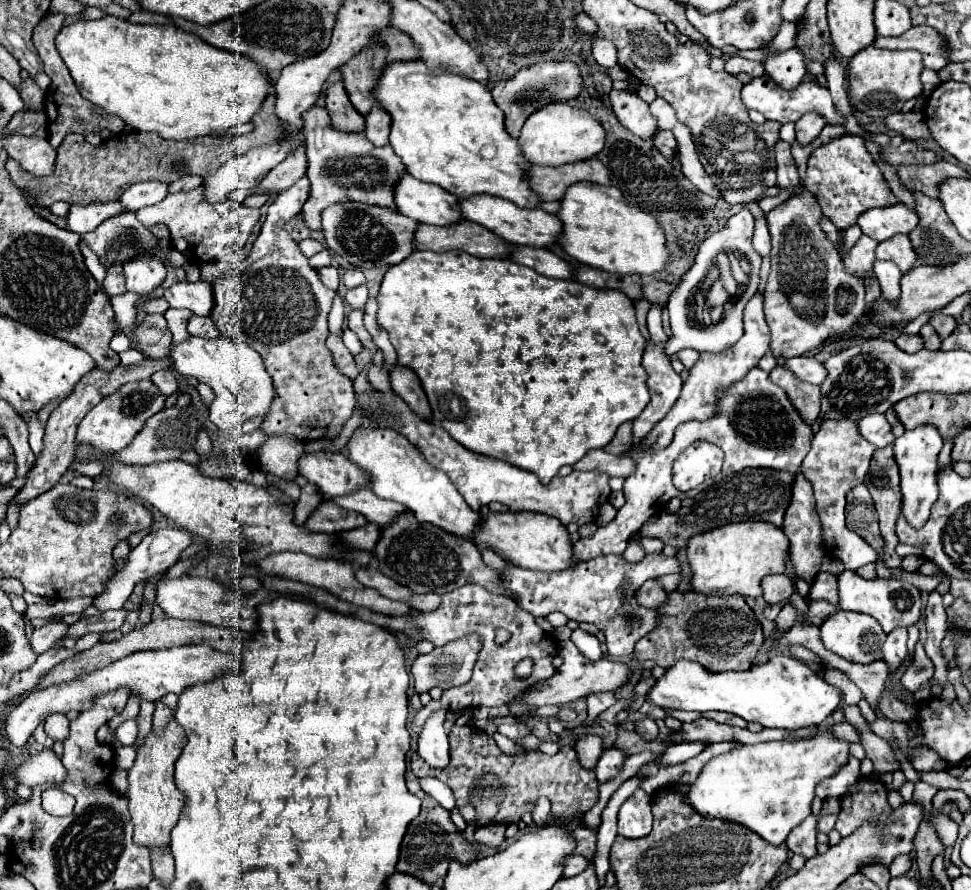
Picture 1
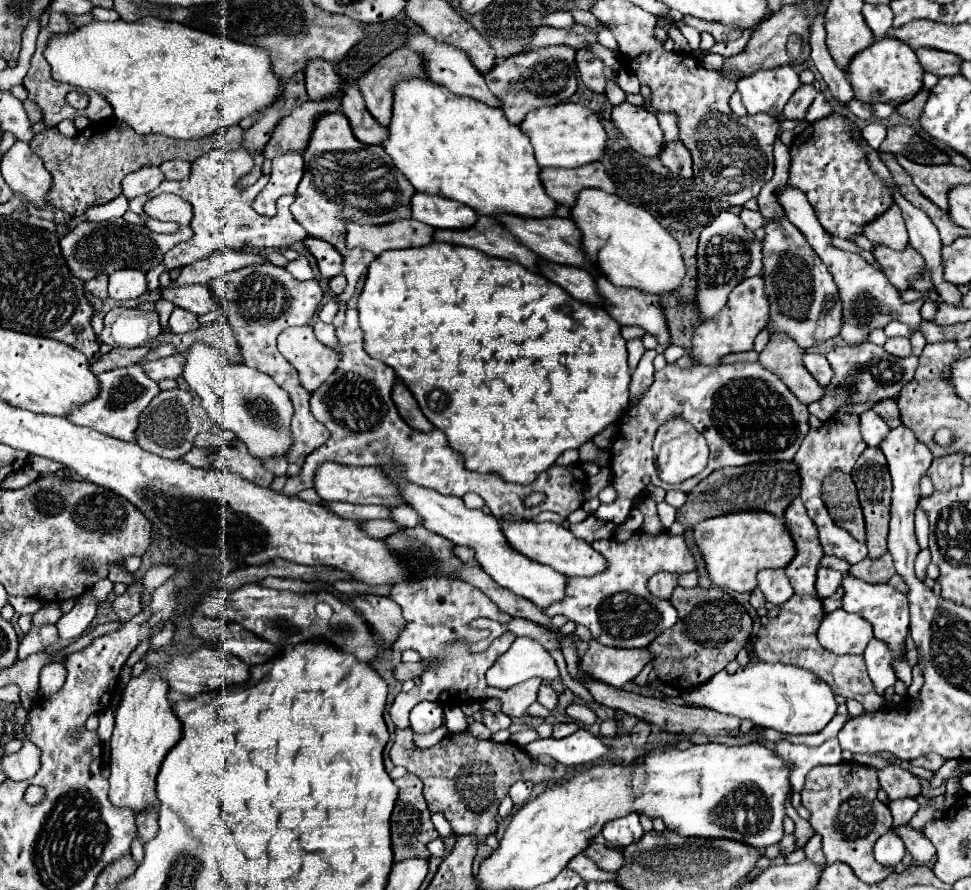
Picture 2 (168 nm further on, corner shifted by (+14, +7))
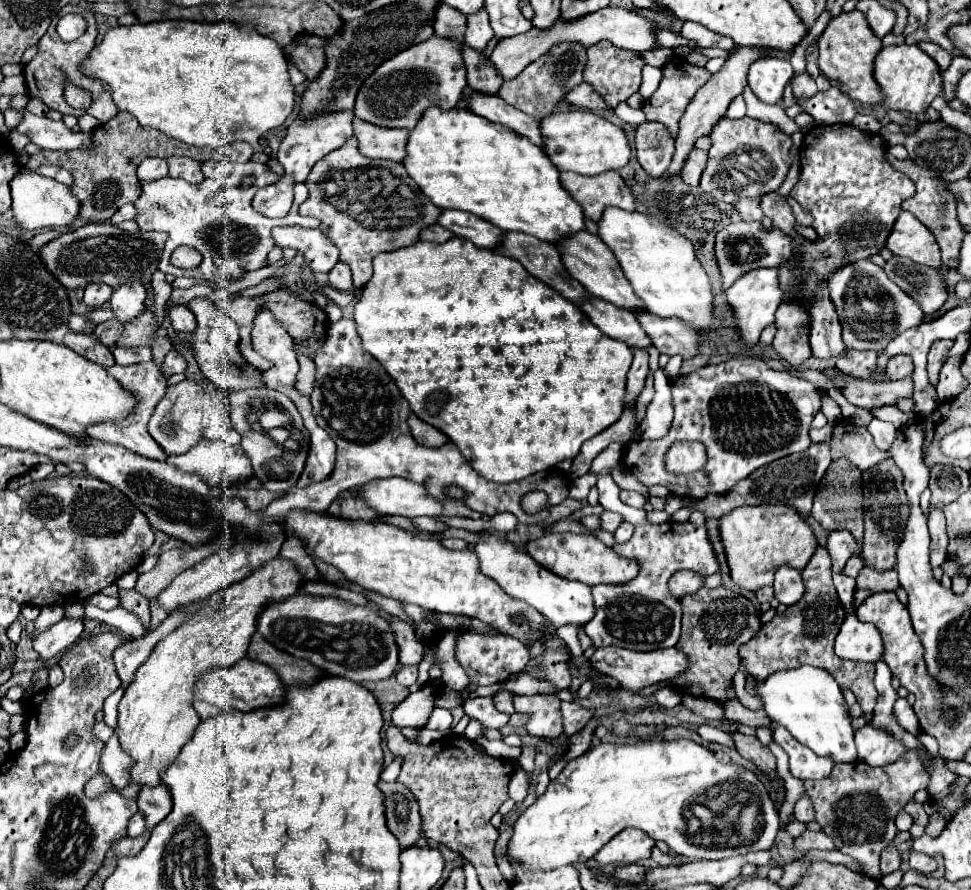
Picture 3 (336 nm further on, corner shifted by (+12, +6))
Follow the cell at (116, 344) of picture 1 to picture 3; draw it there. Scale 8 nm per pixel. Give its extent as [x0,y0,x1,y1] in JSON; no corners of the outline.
[68,314,95,334]

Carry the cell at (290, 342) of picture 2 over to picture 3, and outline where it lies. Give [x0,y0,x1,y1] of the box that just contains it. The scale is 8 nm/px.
[296,355,316,397]

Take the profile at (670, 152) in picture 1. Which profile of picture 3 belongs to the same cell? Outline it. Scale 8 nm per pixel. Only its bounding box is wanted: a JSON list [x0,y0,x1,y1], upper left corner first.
[680,149,708,185]

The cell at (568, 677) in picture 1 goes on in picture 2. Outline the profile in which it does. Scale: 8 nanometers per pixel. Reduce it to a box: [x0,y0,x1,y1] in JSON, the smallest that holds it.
[578,640,652,688]

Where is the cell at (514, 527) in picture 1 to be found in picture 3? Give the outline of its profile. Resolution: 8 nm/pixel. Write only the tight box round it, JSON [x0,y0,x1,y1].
[528,533,640,585]

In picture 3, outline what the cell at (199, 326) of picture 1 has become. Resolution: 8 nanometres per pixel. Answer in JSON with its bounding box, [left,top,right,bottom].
[168,305,196,333]

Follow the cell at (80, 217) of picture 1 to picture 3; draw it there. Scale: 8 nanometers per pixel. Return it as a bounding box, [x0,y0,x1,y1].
[110,205,136,223]

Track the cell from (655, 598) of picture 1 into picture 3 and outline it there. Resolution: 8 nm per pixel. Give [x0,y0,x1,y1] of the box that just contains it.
[670,571,704,599]

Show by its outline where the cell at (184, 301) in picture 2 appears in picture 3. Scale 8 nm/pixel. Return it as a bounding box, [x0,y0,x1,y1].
[188,299,266,393]

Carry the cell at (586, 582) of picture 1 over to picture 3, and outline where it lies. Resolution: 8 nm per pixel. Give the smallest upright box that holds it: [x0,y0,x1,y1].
[582,443,720,651]

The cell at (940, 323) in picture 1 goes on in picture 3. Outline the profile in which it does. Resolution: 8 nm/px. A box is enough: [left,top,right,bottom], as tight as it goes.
[928,341,954,385]

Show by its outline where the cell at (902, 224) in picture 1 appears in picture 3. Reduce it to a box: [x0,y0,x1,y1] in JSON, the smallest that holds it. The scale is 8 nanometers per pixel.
[886,211,940,267]

